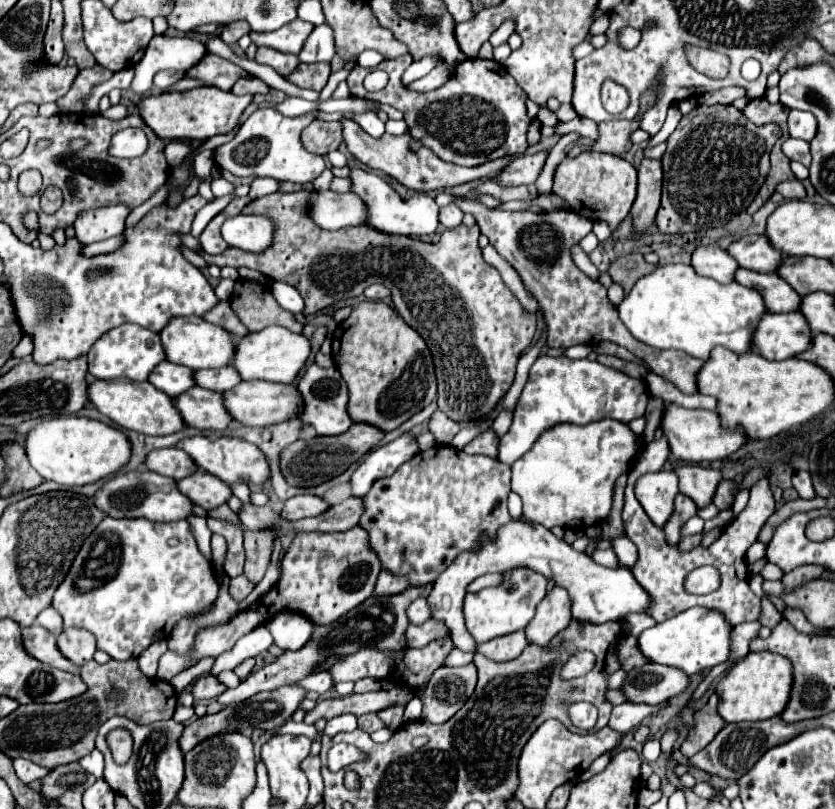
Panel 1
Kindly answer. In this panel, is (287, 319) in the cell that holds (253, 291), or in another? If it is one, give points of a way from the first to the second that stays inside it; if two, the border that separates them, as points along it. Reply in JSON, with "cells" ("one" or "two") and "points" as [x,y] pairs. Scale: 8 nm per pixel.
{"cells":"one","points":[[266,311]]}

